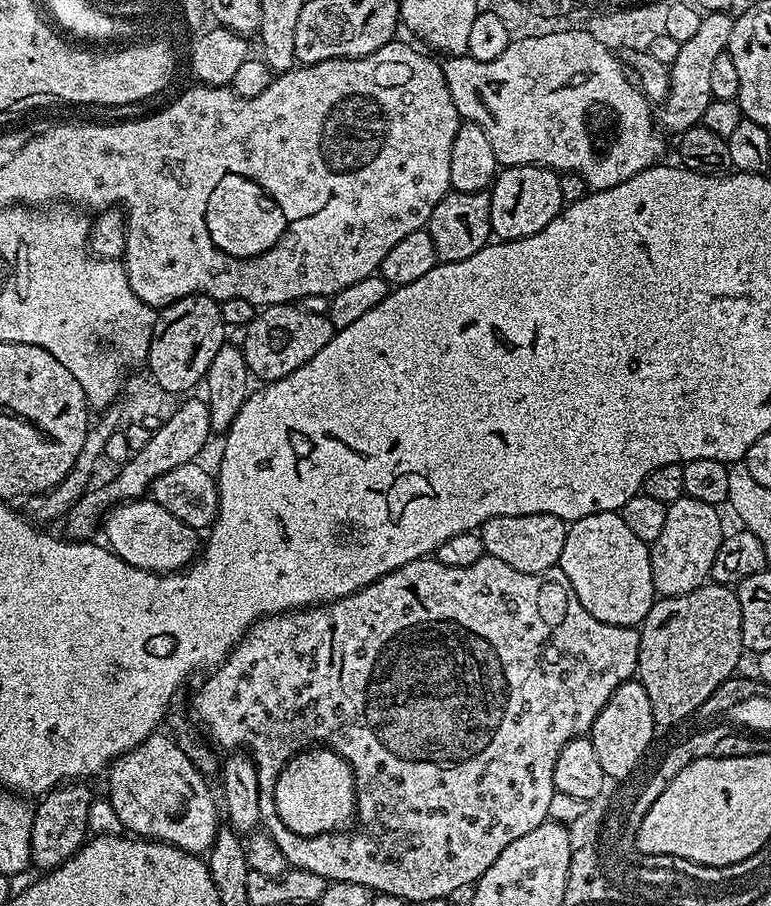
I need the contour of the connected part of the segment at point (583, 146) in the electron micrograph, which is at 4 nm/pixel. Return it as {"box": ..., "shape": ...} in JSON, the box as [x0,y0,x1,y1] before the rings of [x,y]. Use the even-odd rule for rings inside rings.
{"box":[442,26,665,190],"shape":[[[573,26],[564,33],[543,35],[542,38],[513,40],[506,46],[506,50],[502,50],[502,54],[498,54],[498,58],[494,58],[494,62],[478,62],[467,54],[462,56],[449,55],[445,60],[448,61],[443,61],[442,67],[446,78],[446,86],[450,90],[450,98],[454,98],[454,106],[458,110],[461,121],[482,126],[486,139],[494,149],[494,158],[497,165],[504,168],[513,168],[519,164],[537,164],[543,168],[550,168],[557,174],[573,172],[587,182],[589,189],[599,190],[610,186],[618,186],[622,182],[626,182],[626,178],[634,178],[634,174],[651,168],[663,157],[660,155],[664,152],[663,138],[665,139],[665,137],[654,119],[653,105],[648,97],[640,91],[639,87],[633,83],[629,73],[627,71],[624,71],[625,73],[620,72],[620,68],[622,69],[621,57],[613,49],[592,38],[583,27]]]}

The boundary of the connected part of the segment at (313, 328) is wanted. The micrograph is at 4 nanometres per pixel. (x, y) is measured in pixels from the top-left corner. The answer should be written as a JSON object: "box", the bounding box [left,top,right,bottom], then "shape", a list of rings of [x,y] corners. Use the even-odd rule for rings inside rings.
{"box":[242,304,334,382],"shape":[[[270,304],[261,307],[255,318],[246,326],[242,347],[246,366],[253,377],[260,382],[271,382],[286,378],[298,366],[306,366],[326,342],[330,342],[334,329],[323,311],[307,312],[304,306]]]}

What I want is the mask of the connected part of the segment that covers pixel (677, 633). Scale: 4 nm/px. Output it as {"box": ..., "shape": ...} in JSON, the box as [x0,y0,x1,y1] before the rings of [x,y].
{"box":[638,582,745,729],"shape":[[[706,582],[700,588],[690,590],[690,594],[682,594],[681,596],[669,596],[667,598],[657,599],[652,605],[650,614],[646,614],[644,623],[639,625],[640,649],[638,650],[638,679],[640,685],[646,690],[646,698],[650,698],[650,710],[654,714],[654,722],[661,729],[668,728],[671,724],[680,724],[687,716],[696,716],[700,711],[702,702],[706,702],[706,698],[710,698],[710,694],[714,694],[714,690],[718,690],[718,686],[722,686],[722,682],[726,682],[726,678],[737,675],[740,664],[740,656],[745,655],[742,646],[742,606],[738,602],[735,591],[726,584],[714,584]]]}

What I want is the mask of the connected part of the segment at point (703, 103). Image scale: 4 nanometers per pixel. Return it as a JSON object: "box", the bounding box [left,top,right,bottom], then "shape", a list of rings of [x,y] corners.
{"box":[658,11,733,134],"shape":[[[727,11],[704,12],[695,35],[680,42],[678,58],[674,58],[668,69],[670,90],[658,108],[658,124],[665,133],[679,134],[703,121],[706,106],[710,106],[712,101],[710,73],[714,58],[724,52],[730,42],[733,17],[728,15]]]}

